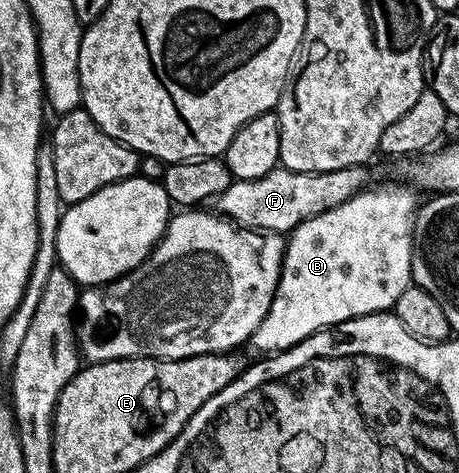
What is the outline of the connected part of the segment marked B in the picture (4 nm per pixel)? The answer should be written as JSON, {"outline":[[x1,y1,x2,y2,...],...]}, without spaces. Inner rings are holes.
{"outline":[[399,183,370,187,358,191,356,195,349,197,349,201,317,217,309,217,309,221,297,225,290,232,283,248,283,268,275,296,269,305,269,313,265,313,261,325,249,340,250,346,263,351,259,353,287,351,313,333,336,327,338,323,378,311,391,311,397,297,401,297,401,293,412,286,411,234,415,228,416,192,410,186,402,187]]}

